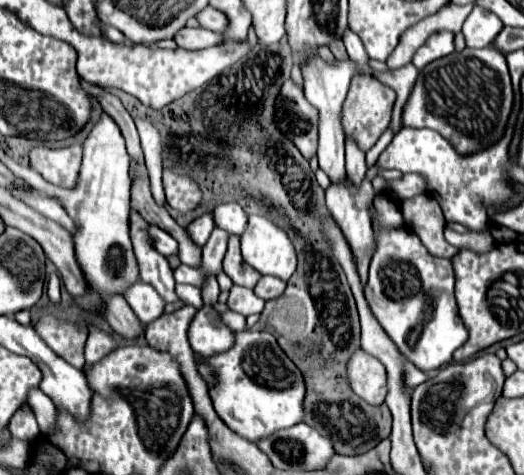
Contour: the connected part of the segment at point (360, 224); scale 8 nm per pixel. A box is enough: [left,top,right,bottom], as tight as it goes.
[327,179,375,287]

